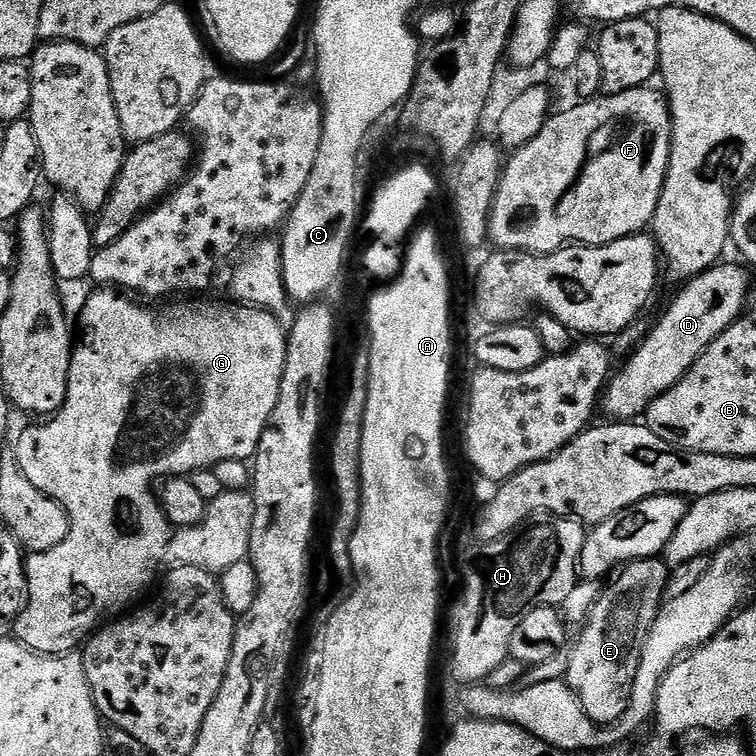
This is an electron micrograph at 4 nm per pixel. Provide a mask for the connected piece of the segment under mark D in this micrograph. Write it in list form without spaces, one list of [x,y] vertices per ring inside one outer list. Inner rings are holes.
[[[725,262],[717,263],[715,266],[708,268],[702,274],[698,274],[697,276],[692,277],[691,280],[687,281],[683,285],[684,288],[680,293],[677,294],[676,297],[672,300],[672,305],[669,306],[668,309],[665,310],[664,313],[660,316],[660,321],[655,325],[654,323],[649,327],[647,336],[644,337],[643,342],[641,344],[637,344],[635,348],[632,349],[630,355],[627,357],[628,360],[624,365],[617,367],[615,369],[614,375],[609,379],[603,393],[602,393],[602,412],[605,412],[605,417],[611,418],[616,422],[632,422],[637,418],[643,417],[645,413],[647,413],[648,407],[652,405],[662,394],[666,394],[666,390],[670,390],[675,386],[679,380],[688,373],[690,370],[690,366],[694,366],[694,362],[698,357],[705,352],[706,349],[711,346],[715,340],[717,340],[720,335],[733,324],[739,316],[744,315],[746,309],[749,307],[750,301],[748,301],[748,272],[749,269],[747,267],[741,266],[739,263],[736,264],[724,264]]]

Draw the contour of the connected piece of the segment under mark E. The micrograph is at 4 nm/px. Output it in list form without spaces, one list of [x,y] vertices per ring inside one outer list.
[[[660,558],[625,563],[611,575],[603,587],[594,610],[583,625],[584,633],[581,634],[580,641],[574,644],[573,660],[570,662],[566,682],[569,689],[582,702],[586,714],[590,715],[592,721],[602,726],[616,721],[629,705],[632,684],[637,676],[638,663],[641,662],[645,640],[666,598],[669,573],[669,565]]]

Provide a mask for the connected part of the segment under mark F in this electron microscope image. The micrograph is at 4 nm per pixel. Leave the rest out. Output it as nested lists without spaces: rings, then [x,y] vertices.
[[[652,86],[631,88],[625,92],[613,92],[601,95],[599,98],[576,102],[573,108],[565,112],[549,115],[548,121],[542,126],[542,130],[536,137],[515,149],[507,157],[504,170],[500,173],[500,185],[496,191],[496,197],[492,203],[492,217],[488,234],[491,243],[500,250],[514,252],[556,252],[561,246],[568,246],[575,242],[580,246],[594,244],[609,244],[615,240],[621,240],[627,236],[643,233],[649,227],[658,210],[658,198],[662,194],[662,186],[666,182],[668,163],[670,162],[670,150],[672,149],[672,112],[668,108],[668,102],[663,91],[655,92]]]

